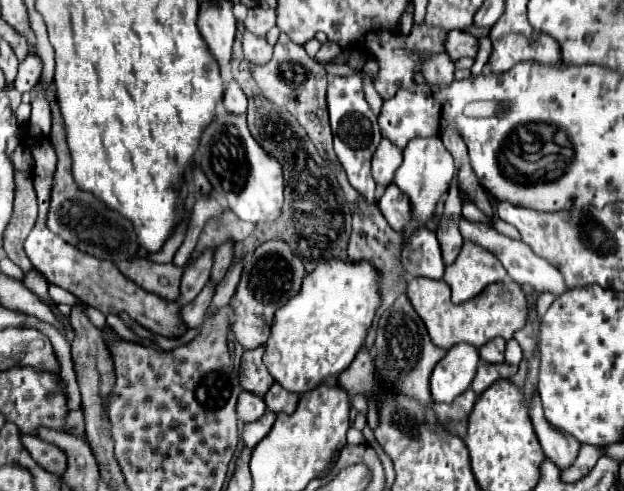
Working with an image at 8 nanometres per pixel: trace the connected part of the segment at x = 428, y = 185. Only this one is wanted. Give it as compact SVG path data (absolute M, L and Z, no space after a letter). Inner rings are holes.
M414 138L410 140L410 144L404 148L404 162L396 172L394 184L406 192L406 196L410 198L410 206L412 206L412 220L404 226L402 230L402 248L408 244L408 238L422 226L426 226L426 222L430 222L434 218L434 210L436 210L436 202L442 198L444 192L448 192L450 182L454 178L454 160L450 156L450 152L446 152L444 144L440 138Z

